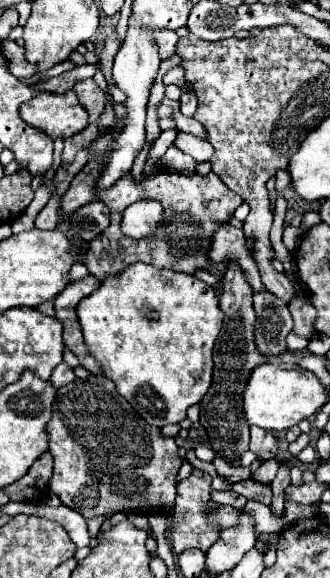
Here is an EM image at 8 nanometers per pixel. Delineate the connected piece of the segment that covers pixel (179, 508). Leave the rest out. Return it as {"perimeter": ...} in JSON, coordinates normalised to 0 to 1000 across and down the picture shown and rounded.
{"perimeter":[[[585,811],[573,825],[536,839],[536,863],[530,863],[530,888],[512,912],[512,936],[536,960],[567,950],[609,950],[615,957],[664,933],[670,919],[652,919],[639,905],[627,905],[627,870],[645,867],[639,860],[639,822],[603,811]]]}

